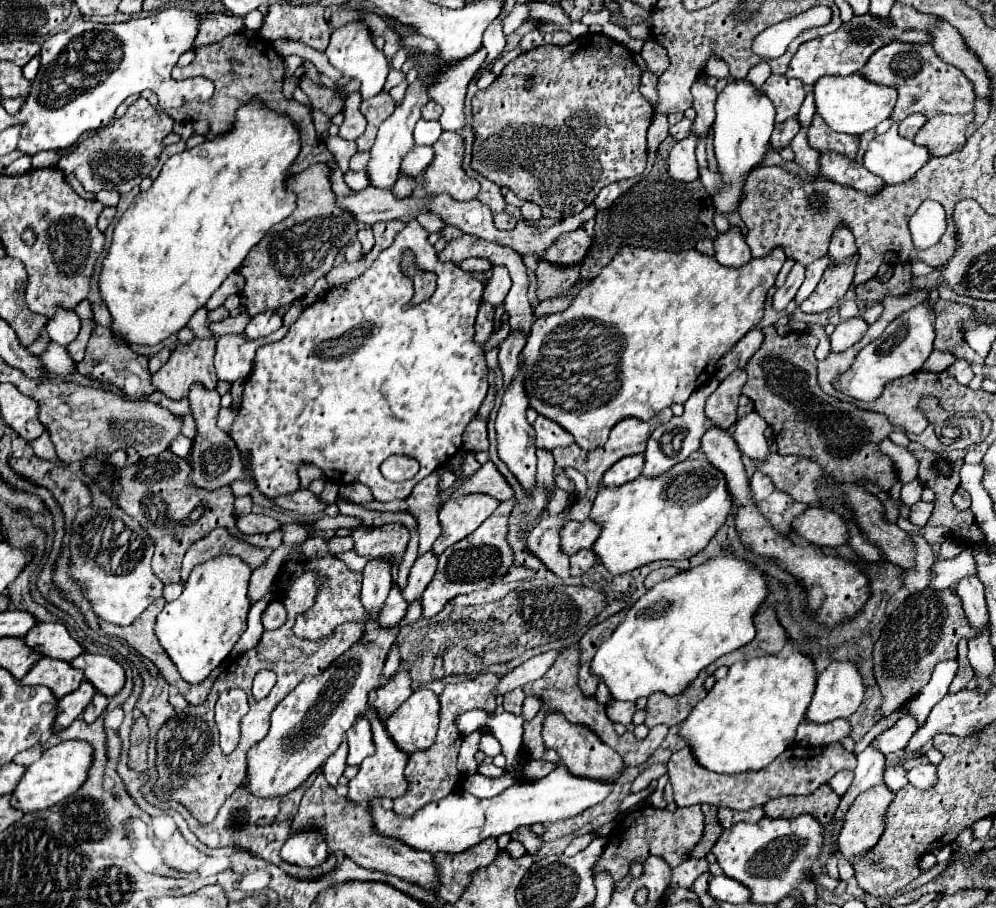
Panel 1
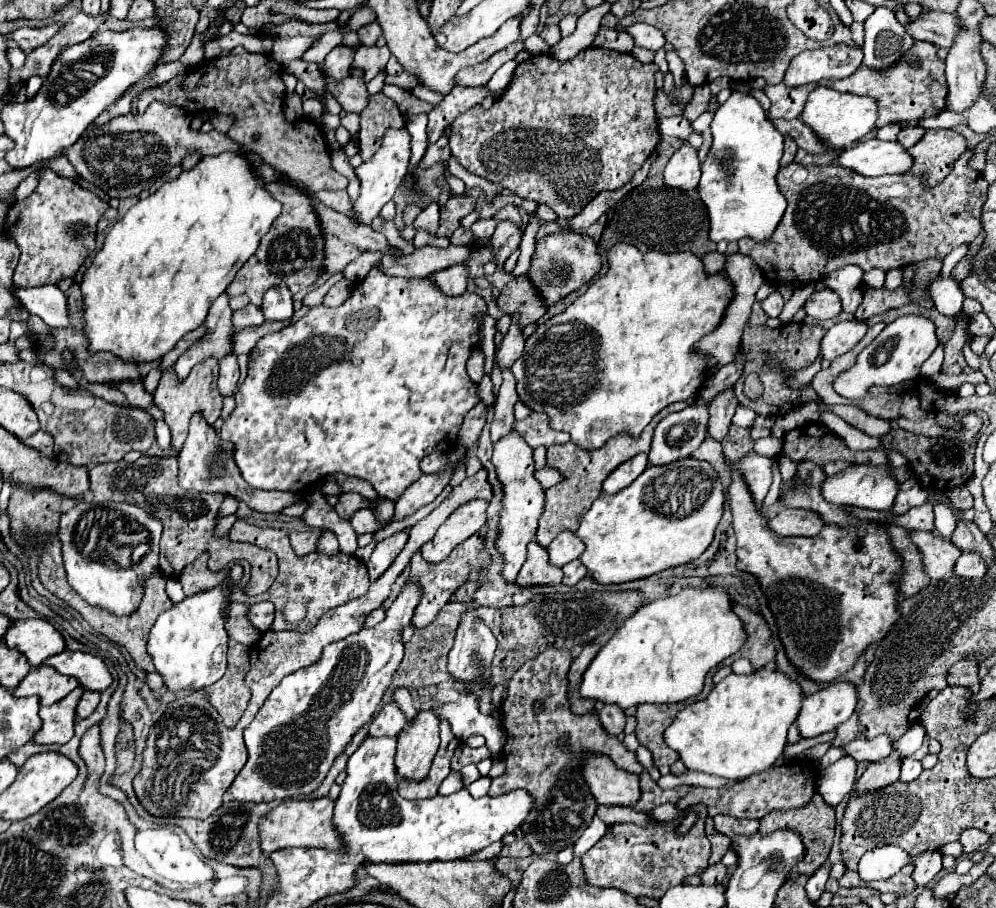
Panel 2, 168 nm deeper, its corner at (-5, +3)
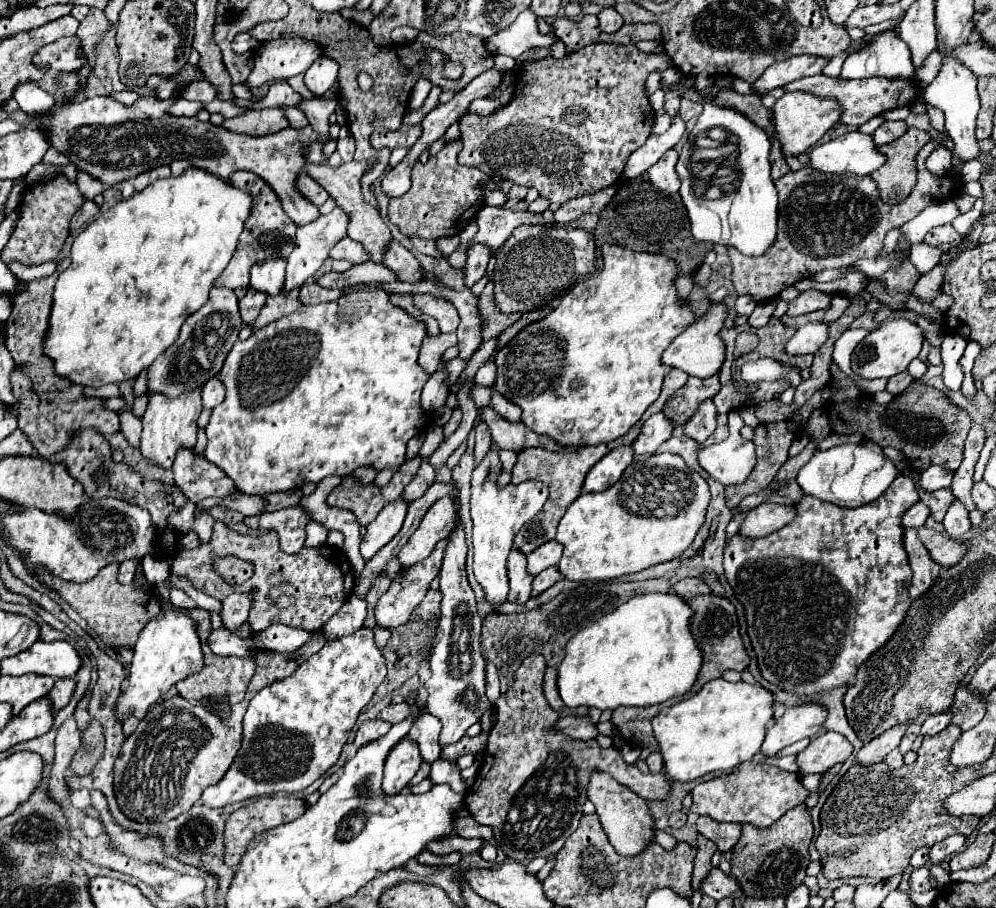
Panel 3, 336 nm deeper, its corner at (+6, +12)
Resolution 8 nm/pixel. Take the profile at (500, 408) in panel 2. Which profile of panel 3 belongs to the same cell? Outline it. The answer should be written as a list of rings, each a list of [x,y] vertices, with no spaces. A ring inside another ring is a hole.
[[[477,423],[477,429],[475,429],[475,465],[481,463],[481,459],[485,457],[485,453],[491,449],[491,437],[489,437],[489,429],[485,429],[485,425]]]

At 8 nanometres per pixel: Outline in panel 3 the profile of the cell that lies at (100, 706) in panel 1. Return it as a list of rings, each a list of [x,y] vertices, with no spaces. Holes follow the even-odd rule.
[[[71,677],[55,679],[55,685],[53,685],[51,693],[47,695],[53,703],[53,711],[59,711],[61,707],[65,707],[69,703],[73,691],[75,691],[75,679],[71,679]]]

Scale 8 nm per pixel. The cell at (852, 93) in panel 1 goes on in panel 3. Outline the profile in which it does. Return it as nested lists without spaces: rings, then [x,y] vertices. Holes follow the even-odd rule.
[[[785,93],[771,109],[771,127],[773,139],[781,143],[781,151],[785,157],[799,157],[801,153],[809,151],[835,123],[841,115],[841,109],[833,105],[833,101],[821,101],[811,93]]]

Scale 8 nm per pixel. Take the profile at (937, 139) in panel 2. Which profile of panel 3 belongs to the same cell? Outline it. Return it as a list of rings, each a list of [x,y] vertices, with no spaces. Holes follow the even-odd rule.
[[[909,129],[903,137],[895,139],[893,143],[877,147],[877,151],[887,157],[887,161],[869,177],[877,183],[877,191],[883,203],[897,205],[911,193],[917,181],[915,155],[917,149],[921,149],[921,145],[925,145],[929,139],[931,137],[925,131]]]

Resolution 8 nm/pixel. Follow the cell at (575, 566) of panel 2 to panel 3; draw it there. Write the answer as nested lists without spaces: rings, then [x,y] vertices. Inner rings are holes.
[[[549,567],[549,569],[541,571],[541,573],[533,579],[533,591],[531,591],[531,597],[541,595],[541,593],[547,591],[549,587],[553,587],[559,579],[561,579],[561,573],[557,573],[557,567]]]

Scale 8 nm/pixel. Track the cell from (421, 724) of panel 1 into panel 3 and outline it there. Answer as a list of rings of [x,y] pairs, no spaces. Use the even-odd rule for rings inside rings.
[[[403,739],[399,741],[385,763],[385,775],[383,775],[383,783],[381,789],[387,795],[397,795],[401,793],[409,781],[415,777],[415,773],[419,771],[421,765],[421,757],[419,757],[419,747],[417,743]]]

